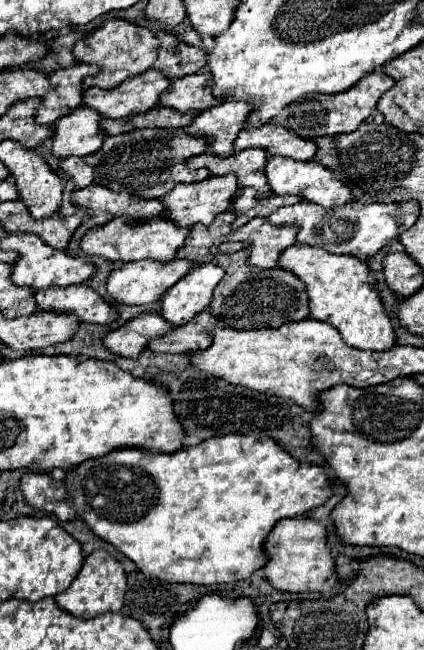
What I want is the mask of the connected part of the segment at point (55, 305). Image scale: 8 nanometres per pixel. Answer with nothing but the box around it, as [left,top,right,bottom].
[34,284,116,324]

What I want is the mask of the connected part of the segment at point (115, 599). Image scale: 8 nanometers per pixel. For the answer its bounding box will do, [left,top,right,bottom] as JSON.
[56,550,126,618]

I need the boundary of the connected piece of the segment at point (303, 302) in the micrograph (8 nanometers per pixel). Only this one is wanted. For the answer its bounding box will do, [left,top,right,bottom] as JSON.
[208,252,308,330]

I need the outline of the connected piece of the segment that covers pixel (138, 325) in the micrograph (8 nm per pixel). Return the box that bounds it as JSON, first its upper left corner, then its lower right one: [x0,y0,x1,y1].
[102,312,174,358]

